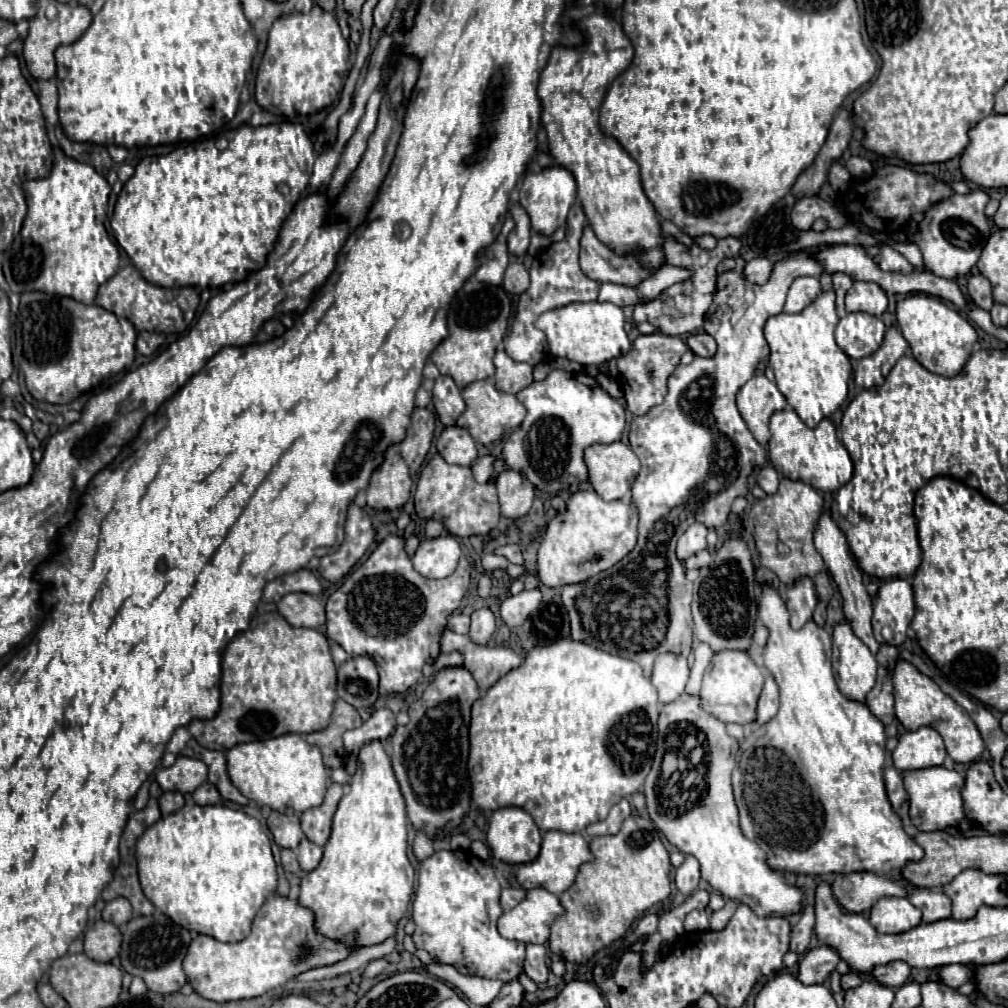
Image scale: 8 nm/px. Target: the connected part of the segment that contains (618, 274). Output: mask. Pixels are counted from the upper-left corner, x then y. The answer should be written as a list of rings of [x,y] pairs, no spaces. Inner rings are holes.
[[[589,223],[583,229],[581,237],[581,255],[579,265],[587,277],[591,277],[597,283],[611,281],[621,285],[637,285],[643,281],[651,271],[643,269],[635,255],[615,255],[605,243],[601,243]]]

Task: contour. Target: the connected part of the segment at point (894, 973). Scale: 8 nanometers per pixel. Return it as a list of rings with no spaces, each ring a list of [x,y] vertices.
[[[891,961],[873,969],[873,977],[887,987],[901,987],[909,979],[911,967],[905,961]]]

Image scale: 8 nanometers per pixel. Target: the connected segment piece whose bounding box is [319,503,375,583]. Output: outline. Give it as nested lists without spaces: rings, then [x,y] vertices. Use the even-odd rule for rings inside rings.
[[[351,503],[345,523],[345,541],[337,549],[337,553],[325,555],[321,559],[319,573],[331,583],[341,581],[353,569],[353,565],[365,555],[367,547],[373,541],[373,535],[375,531],[367,513],[355,503]]]

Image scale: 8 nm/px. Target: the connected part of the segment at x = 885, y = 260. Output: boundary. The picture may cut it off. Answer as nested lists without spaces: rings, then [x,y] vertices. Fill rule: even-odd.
[[[883,245],[883,257],[881,257],[881,269],[883,271],[897,271],[897,273],[911,273],[913,265],[895,249],[889,245]]]

